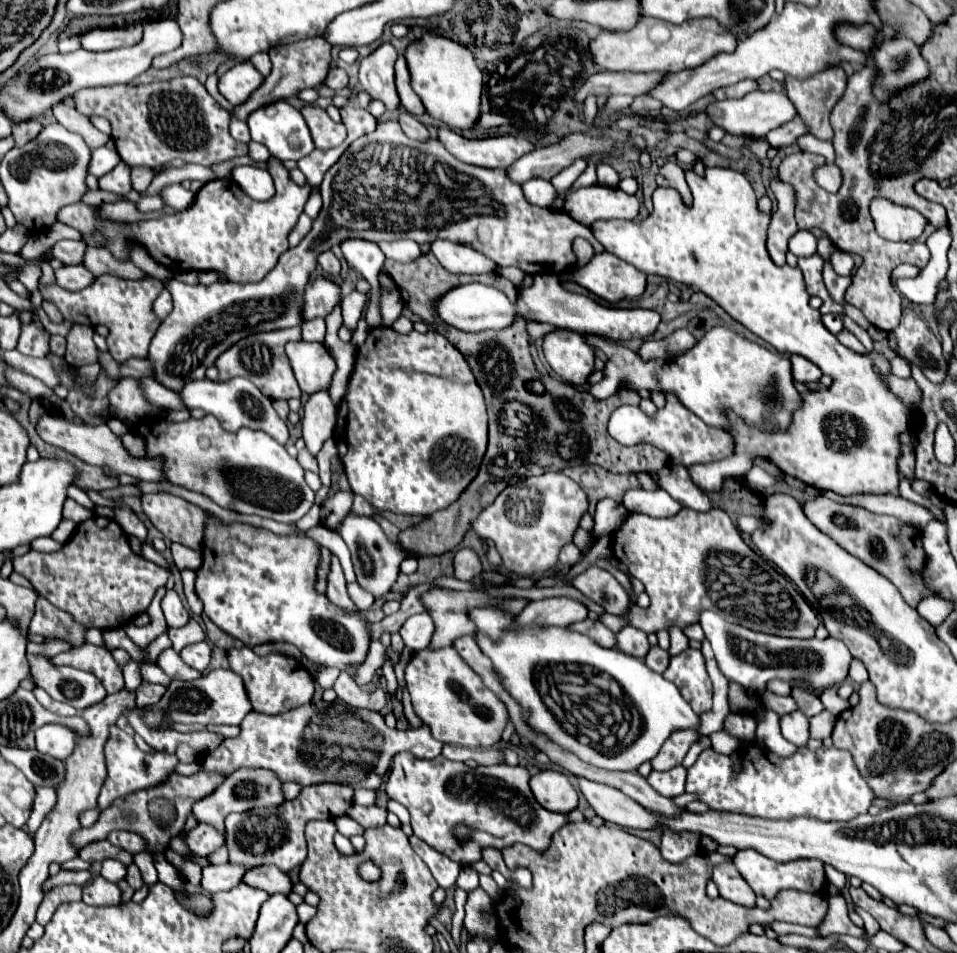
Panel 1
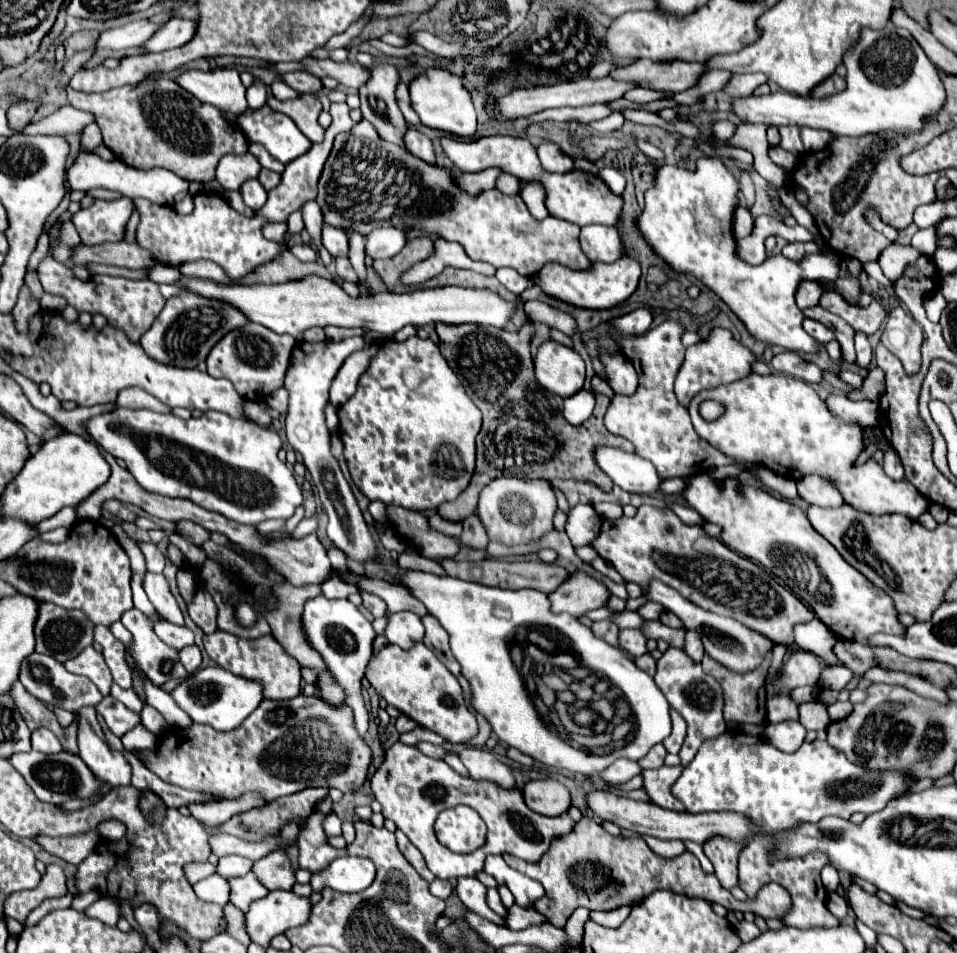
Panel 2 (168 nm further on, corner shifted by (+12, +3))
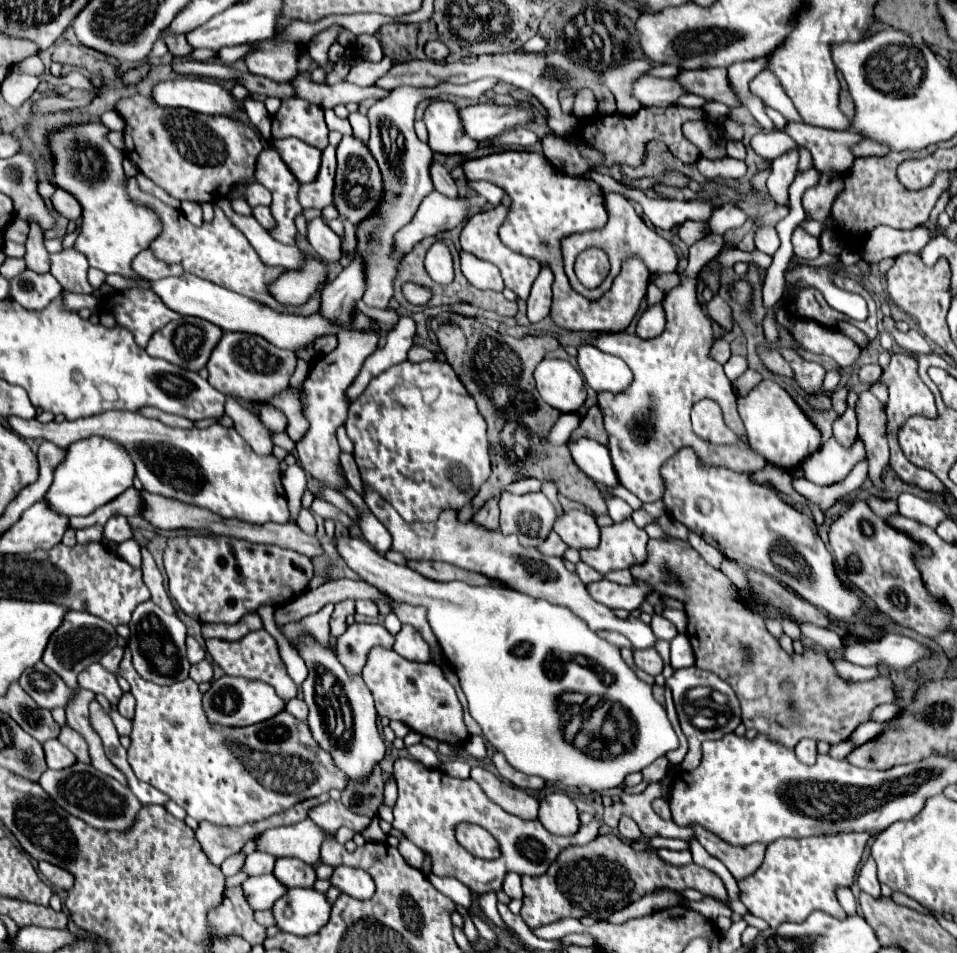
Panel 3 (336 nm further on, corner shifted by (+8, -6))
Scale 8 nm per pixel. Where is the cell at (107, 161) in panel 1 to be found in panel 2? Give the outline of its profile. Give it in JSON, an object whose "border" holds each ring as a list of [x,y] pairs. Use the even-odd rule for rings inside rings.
{"border":[[[80,153],[78,159],[74,161],[74,165],[68,169],[68,187],[72,191],[88,191],[88,189],[94,189],[94,187],[102,187],[102,189],[118,191],[118,193],[122,193],[122,195],[126,195],[130,199],[144,197],[144,199],[148,199],[152,203],[172,205],[176,193],[188,191],[188,181],[184,181],[178,175],[172,175],[170,171],[164,171],[160,167],[156,167],[152,171],[136,171],[134,167],[128,167],[120,159],[104,161],[98,155]]]}

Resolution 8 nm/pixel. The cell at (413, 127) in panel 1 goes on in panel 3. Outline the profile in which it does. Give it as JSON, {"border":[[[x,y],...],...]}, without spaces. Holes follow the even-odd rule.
{"border":[[[432,162],[430,166],[430,178],[434,182],[434,188],[446,196],[458,196],[458,190],[456,190],[456,184],[450,176],[450,172],[440,164],[440,162]]]}

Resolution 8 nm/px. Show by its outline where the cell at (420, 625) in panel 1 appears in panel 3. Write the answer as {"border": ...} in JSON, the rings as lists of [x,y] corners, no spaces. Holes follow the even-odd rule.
{"border":[[[408,624],[402,626],[402,630],[394,636],[394,652],[398,652],[402,658],[412,660],[412,662],[430,662],[430,648],[424,642],[424,638]]]}

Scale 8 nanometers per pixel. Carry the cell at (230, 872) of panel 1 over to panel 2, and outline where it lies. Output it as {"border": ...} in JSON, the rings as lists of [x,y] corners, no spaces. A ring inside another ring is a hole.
{"border":[[[228,855],[228,857],[220,857],[218,861],[218,875],[230,879],[230,877],[236,877],[236,875],[246,875],[252,871],[252,865],[254,861],[246,859],[246,857],[240,857],[240,855]]]}

